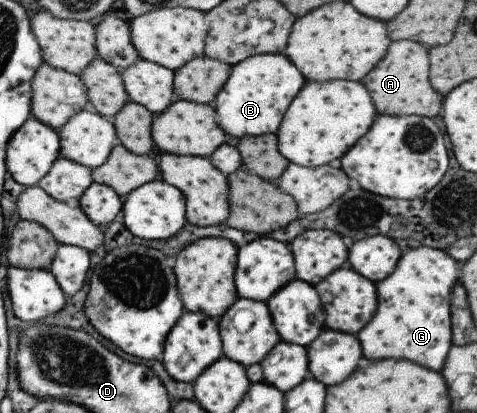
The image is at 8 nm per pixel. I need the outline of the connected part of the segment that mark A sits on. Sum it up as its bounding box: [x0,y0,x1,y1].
[360,39,443,119]

